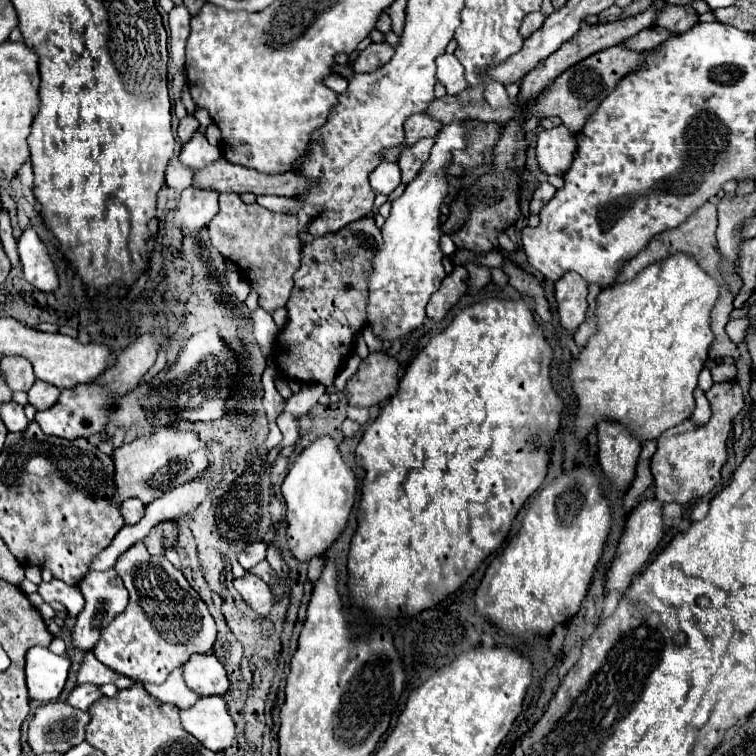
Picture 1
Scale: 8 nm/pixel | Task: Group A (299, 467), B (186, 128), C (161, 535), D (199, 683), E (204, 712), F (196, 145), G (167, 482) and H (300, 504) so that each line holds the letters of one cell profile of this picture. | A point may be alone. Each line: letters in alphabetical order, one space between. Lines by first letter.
A H
B
C
D
E
F
G

